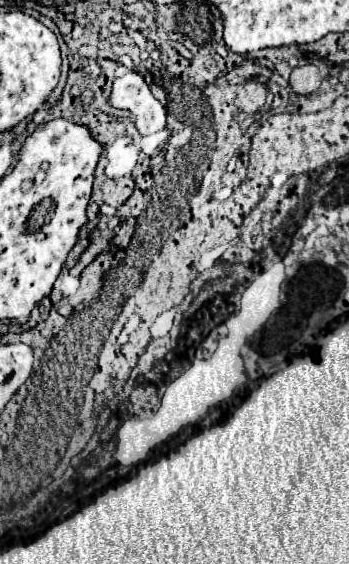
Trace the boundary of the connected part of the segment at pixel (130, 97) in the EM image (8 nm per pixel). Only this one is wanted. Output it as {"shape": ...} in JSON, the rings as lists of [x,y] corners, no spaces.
{"shape":[[[130,71],[114,81],[110,103],[118,109],[128,109],[138,117],[136,128],[140,135],[158,133],[166,127],[164,105],[158,99],[154,99],[148,83],[136,71]]]}

